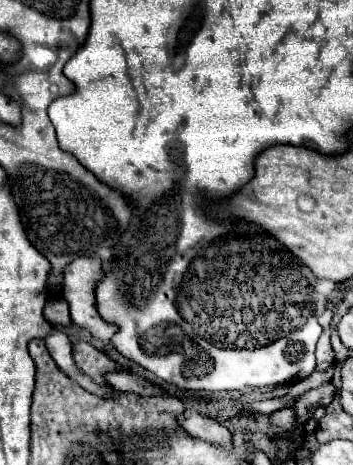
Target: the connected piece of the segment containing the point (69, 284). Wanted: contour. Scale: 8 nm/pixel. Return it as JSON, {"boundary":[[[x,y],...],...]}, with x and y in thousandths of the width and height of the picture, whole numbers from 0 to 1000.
{"boundary":[[[218,553],[184,574],[176,639],[195,654],[201,688],[246,708],[280,733],[314,733],[331,703],[303,695],[269,660],[269,617],[292,600],[292,566],[280,553]]]}

